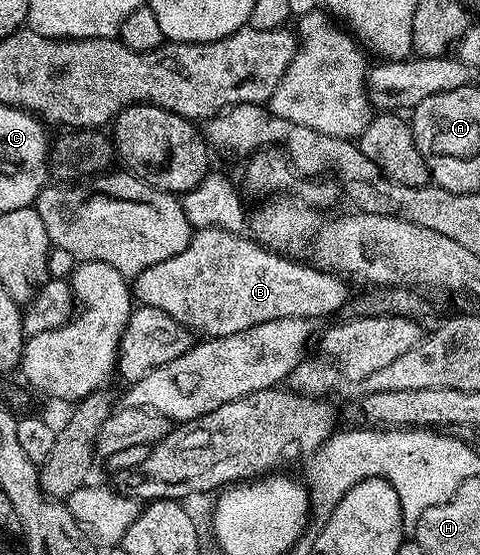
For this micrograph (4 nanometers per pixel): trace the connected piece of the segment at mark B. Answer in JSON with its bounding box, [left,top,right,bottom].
[134,228,348,338]

